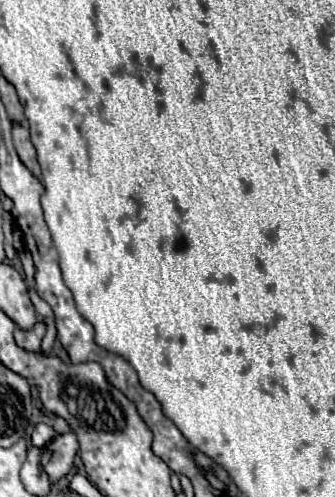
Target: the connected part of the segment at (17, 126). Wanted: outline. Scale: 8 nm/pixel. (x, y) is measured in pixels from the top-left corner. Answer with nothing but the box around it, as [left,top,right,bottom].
[12,121,40,177]

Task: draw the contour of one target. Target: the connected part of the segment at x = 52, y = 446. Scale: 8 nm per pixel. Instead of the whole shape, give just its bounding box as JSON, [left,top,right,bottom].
[40,433,78,481]

